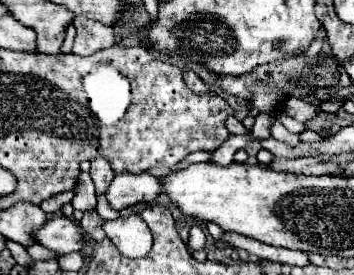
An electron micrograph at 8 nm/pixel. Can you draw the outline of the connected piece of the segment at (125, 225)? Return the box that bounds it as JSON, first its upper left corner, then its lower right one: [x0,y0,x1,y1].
[104,215,153,257]

